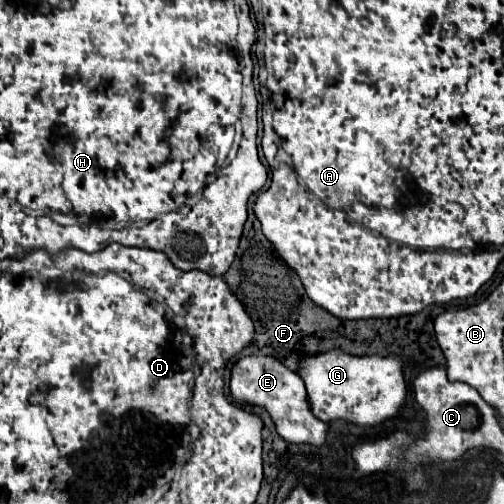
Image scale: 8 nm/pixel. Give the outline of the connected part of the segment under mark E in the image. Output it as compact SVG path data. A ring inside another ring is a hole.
M247 355L239 359L231 369L231 397L235 403L263 407L277 429L277 435L283 437L289 445L313 445L313 447L325 447L327 445L327 431L329 427L313 417L307 405L307 391L297 377L283 361L271 355Z

